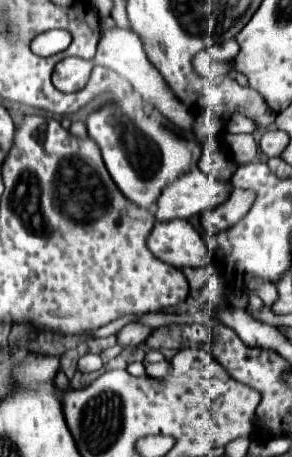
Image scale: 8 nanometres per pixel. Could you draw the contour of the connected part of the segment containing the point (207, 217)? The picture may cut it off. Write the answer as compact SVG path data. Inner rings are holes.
M233 188L227 202L223 202L219 208L203 214L203 226L207 228L209 234L217 234L217 232L229 228L239 218L243 218L245 212L249 212L253 200L255 200L255 192Z

